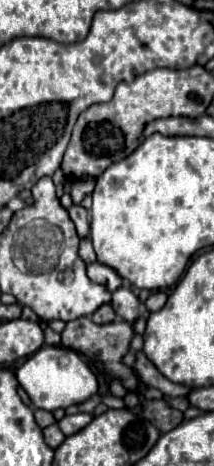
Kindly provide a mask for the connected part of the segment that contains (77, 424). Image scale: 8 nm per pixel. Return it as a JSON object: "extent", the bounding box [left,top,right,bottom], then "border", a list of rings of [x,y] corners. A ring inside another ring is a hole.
{"extent":[57,413,91,435],"border":[[[75,413],[75,415],[65,415],[57,425],[65,435],[73,435],[77,431],[81,431],[85,425],[91,423],[91,415],[89,413]]]}

